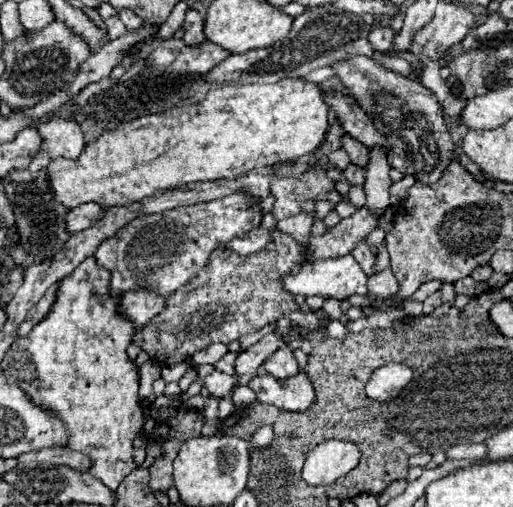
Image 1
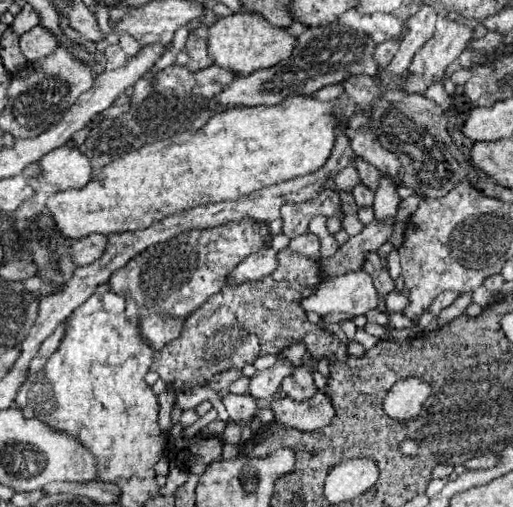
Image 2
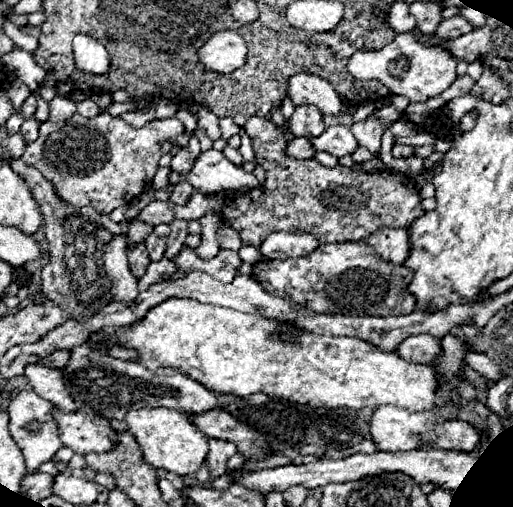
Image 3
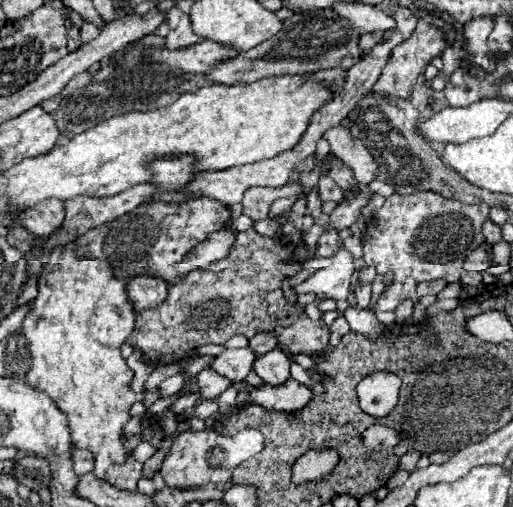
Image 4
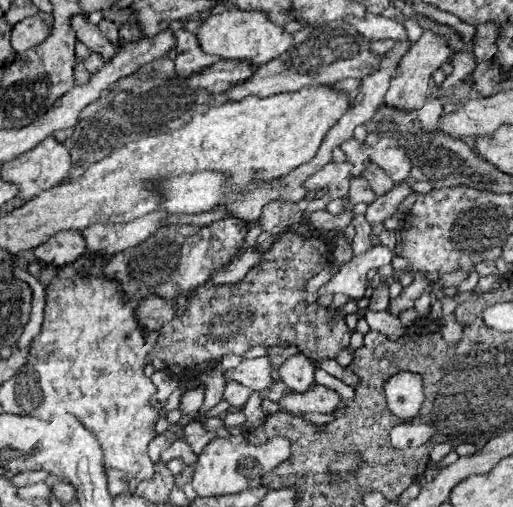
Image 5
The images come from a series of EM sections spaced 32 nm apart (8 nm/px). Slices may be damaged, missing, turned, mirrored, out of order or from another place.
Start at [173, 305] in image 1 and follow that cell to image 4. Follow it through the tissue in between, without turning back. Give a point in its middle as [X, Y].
[207, 308]

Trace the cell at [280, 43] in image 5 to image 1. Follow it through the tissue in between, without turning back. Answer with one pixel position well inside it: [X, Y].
[237, 21]

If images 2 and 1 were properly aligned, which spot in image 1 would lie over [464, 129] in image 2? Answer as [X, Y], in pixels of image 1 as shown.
[460, 117]

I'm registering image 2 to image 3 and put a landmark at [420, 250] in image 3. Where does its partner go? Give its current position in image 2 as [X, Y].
[136, 335]

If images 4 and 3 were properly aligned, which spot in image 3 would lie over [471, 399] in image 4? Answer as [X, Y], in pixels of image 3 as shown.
[144, 2]

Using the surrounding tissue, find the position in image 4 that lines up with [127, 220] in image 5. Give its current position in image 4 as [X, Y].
[107, 194]

